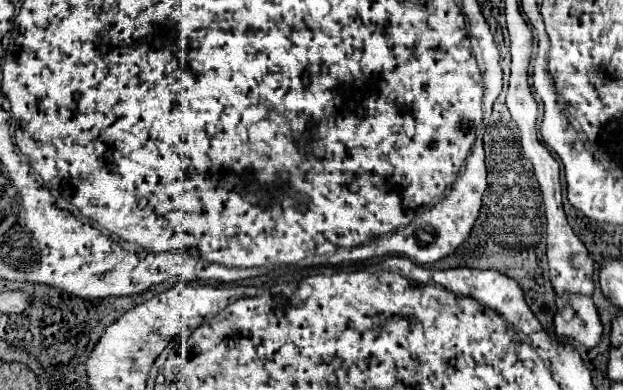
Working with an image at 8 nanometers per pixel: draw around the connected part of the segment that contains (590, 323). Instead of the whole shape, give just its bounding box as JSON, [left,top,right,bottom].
[554,297,604,349]

